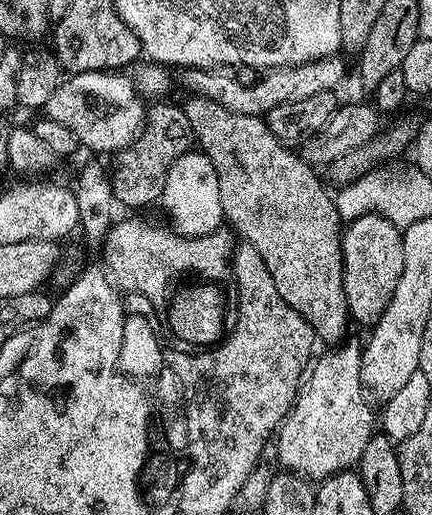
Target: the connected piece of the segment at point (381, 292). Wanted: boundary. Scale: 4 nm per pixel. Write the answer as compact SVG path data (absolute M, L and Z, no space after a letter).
M378 215L358 216L343 228L340 252L344 262L344 292L349 316L360 323L375 325L382 317L386 305L402 273L402 241L400 228Z

